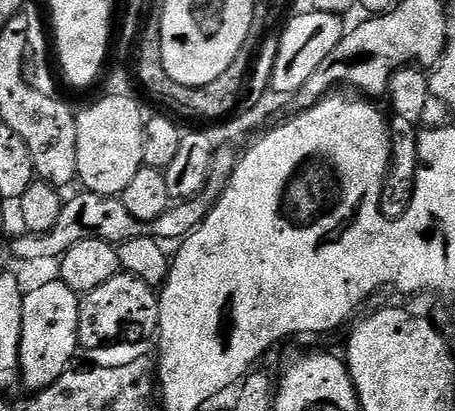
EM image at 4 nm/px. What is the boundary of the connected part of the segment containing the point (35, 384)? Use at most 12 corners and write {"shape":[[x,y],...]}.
{"shape":[[59,279],[25,292],[23,388],[38,393],[79,348],[79,294]]}

